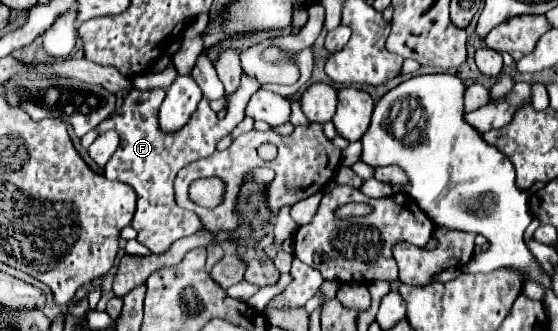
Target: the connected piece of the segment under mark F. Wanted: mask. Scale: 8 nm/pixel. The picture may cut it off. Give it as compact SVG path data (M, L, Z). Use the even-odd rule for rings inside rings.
M242 76L238 94L234 94L234 104L230 104L230 110L224 120L216 120L216 112L212 112L212 108L208 106L208 100L204 98L198 104L198 110L188 120L188 124L184 124L176 132L162 132L158 124L158 108L160 108L160 102L164 100L164 90L162 88L154 88L146 92L134 90L134 92L128 92L128 96L122 102L122 108L118 108L118 112L114 112L114 116L110 116L106 124L98 126L100 132L106 132L108 128L112 128L122 138L122 146L104 166L104 176L108 180L124 182L136 190L138 208L136 208L132 226L138 232L136 240L144 244L152 254L166 252L170 244L174 244L178 238L206 230L194 212L180 208L176 204L174 178L178 170L184 168L186 164L198 158L210 156L216 150L216 142L222 136L230 134L244 120L246 116L244 108L256 90L258 90L258 84L254 84L254 80L250 80L248 76Z

